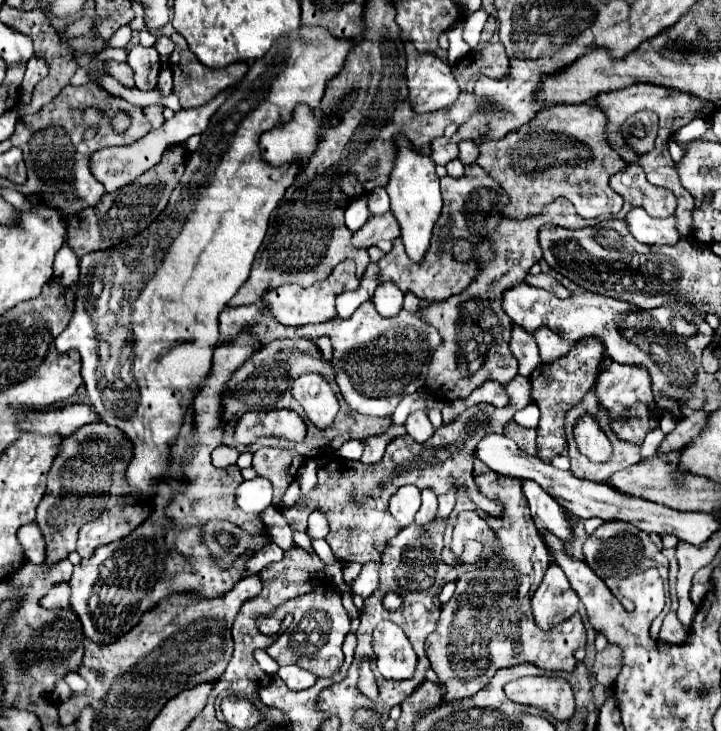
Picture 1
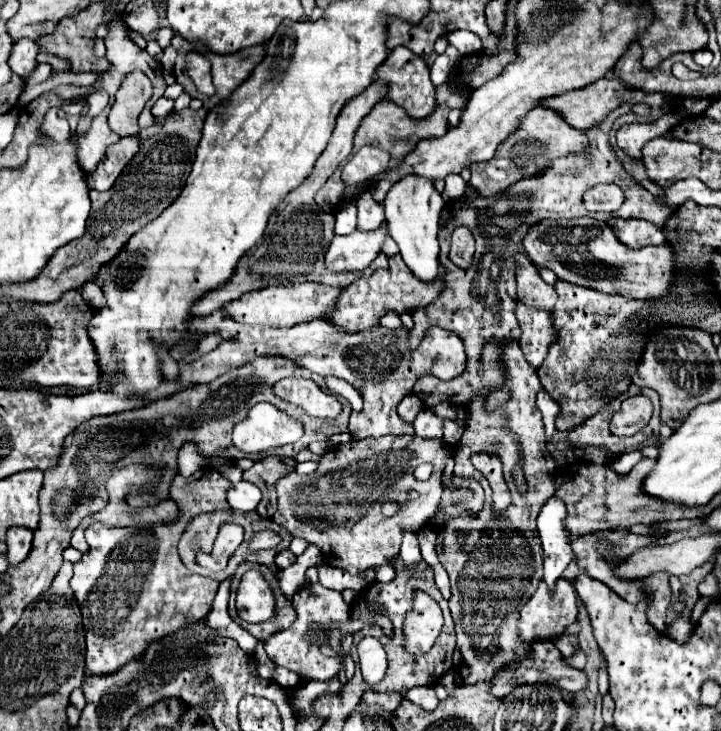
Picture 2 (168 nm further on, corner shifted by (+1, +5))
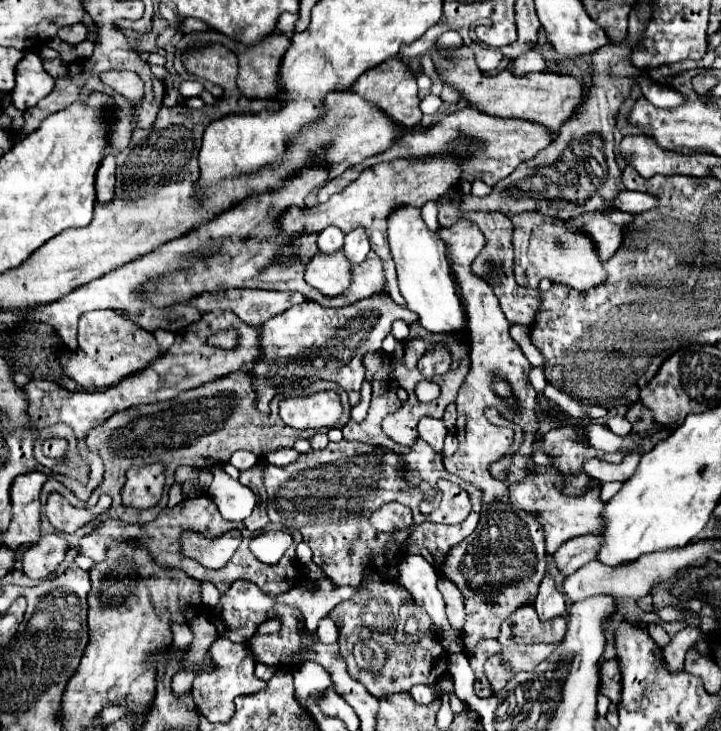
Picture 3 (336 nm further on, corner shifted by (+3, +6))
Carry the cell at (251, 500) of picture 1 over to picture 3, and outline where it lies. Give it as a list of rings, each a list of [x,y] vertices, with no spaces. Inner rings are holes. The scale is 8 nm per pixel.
[[[211,466],[213,472],[213,484],[209,486],[209,498],[217,504],[221,516],[229,522],[243,522],[247,516],[251,516],[257,498],[255,494],[233,480],[223,466]]]

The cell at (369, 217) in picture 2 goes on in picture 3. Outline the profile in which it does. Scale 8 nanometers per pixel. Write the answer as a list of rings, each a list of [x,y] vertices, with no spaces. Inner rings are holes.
[[[357,228],[357,230],[353,230],[353,232],[349,232],[349,234],[345,236],[343,254],[345,254],[345,258],[347,258],[353,266],[361,264],[361,262],[365,260],[365,256],[367,256],[369,250],[371,250],[371,248],[369,248],[369,242],[367,242],[367,236],[365,236],[363,230]]]

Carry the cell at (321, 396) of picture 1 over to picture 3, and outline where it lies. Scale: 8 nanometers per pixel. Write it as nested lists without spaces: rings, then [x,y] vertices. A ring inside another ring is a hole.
[[[331,390],[308,397],[289,398],[281,402],[279,414],[287,426],[293,428],[329,428],[341,417],[339,396]]]

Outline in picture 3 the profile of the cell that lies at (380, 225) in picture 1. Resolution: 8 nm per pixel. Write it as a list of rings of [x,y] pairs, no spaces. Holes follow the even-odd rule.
[[[341,250],[331,256],[315,254],[305,268],[305,282],[327,298],[341,294],[349,286],[349,280],[351,264],[343,258]]]

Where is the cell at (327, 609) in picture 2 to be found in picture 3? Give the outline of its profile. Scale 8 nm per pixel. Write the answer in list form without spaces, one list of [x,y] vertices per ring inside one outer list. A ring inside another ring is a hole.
[[[275,604],[269,610],[267,620],[279,618],[281,620],[281,630],[275,634],[265,634],[265,636],[253,636],[249,638],[247,646],[255,658],[255,662],[279,668],[291,662],[293,652],[299,648],[299,630],[297,630],[297,618],[301,618],[301,612],[293,606],[283,606]]]

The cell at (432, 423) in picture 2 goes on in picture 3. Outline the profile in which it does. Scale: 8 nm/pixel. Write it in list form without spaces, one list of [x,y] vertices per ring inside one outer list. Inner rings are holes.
[[[423,418],[419,422],[419,438],[425,440],[433,450],[437,450],[439,454],[443,452],[443,438],[447,434],[447,428],[443,424],[443,420],[435,420],[435,418]]]

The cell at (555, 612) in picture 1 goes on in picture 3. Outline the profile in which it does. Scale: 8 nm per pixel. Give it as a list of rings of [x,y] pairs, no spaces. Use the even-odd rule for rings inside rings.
[[[521,606],[517,608],[501,626],[499,632],[499,644],[511,646],[511,644],[557,644],[565,636],[567,620],[565,616],[553,618],[549,622],[541,622],[535,608]]]

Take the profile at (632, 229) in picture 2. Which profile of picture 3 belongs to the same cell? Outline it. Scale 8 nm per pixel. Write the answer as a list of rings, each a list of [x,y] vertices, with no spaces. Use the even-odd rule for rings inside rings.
[[[611,210],[611,212],[587,212],[577,218],[565,220],[565,226],[573,232],[583,232],[595,244],[597,256],[605,262],[609,260],[623,242],[623,226],[633,222],[631,214]]]

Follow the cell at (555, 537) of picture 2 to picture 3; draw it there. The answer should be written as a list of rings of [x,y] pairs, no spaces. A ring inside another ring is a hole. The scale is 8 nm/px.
[[[549,576],[541,582],[539,594],[535,598],[535,610],[541,620],[549,620],[549,618],[557,618],[557,616],[565,614],[563,594],[555,588],[555,584]]]

